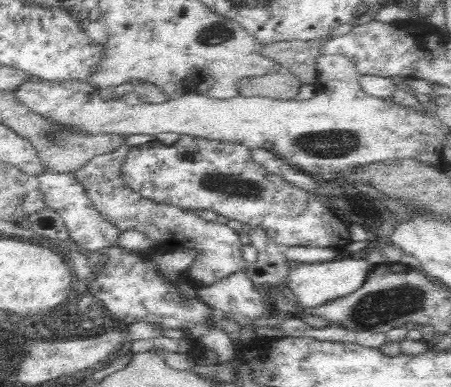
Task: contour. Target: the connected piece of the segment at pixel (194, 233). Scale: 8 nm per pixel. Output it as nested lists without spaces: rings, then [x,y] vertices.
[[[126,144],[110,155],[94,157],[84,169],[76,171],[74,176],[86,188],[86,193],[96,208],[96,211],[120,232],[137,231],[146,236],[154,245],[176,242],[181,248],[194,251],[196,257],[186,270],[192,283],[199,283],[201,287],[214,285],[220,279],[243,271],[246,261],[240,252],[242,243],[239,240],[240,233],[236,234],[226,224],[219,220],[207,222],[191,211],[183,210],[176,206],[159,204],[143,198],[132,191],[122,178],[122,165],[128,159],[131,147]]]

